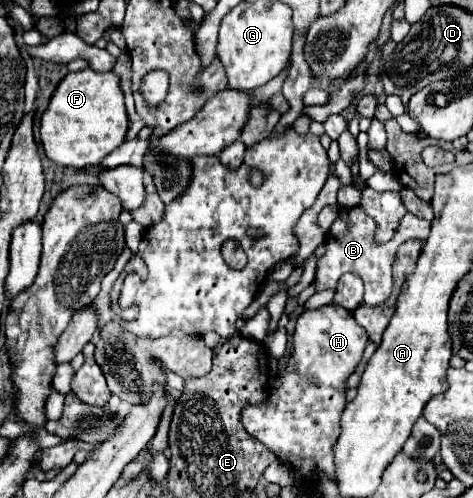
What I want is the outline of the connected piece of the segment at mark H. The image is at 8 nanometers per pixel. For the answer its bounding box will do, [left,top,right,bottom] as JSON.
[241,304,367,480]

